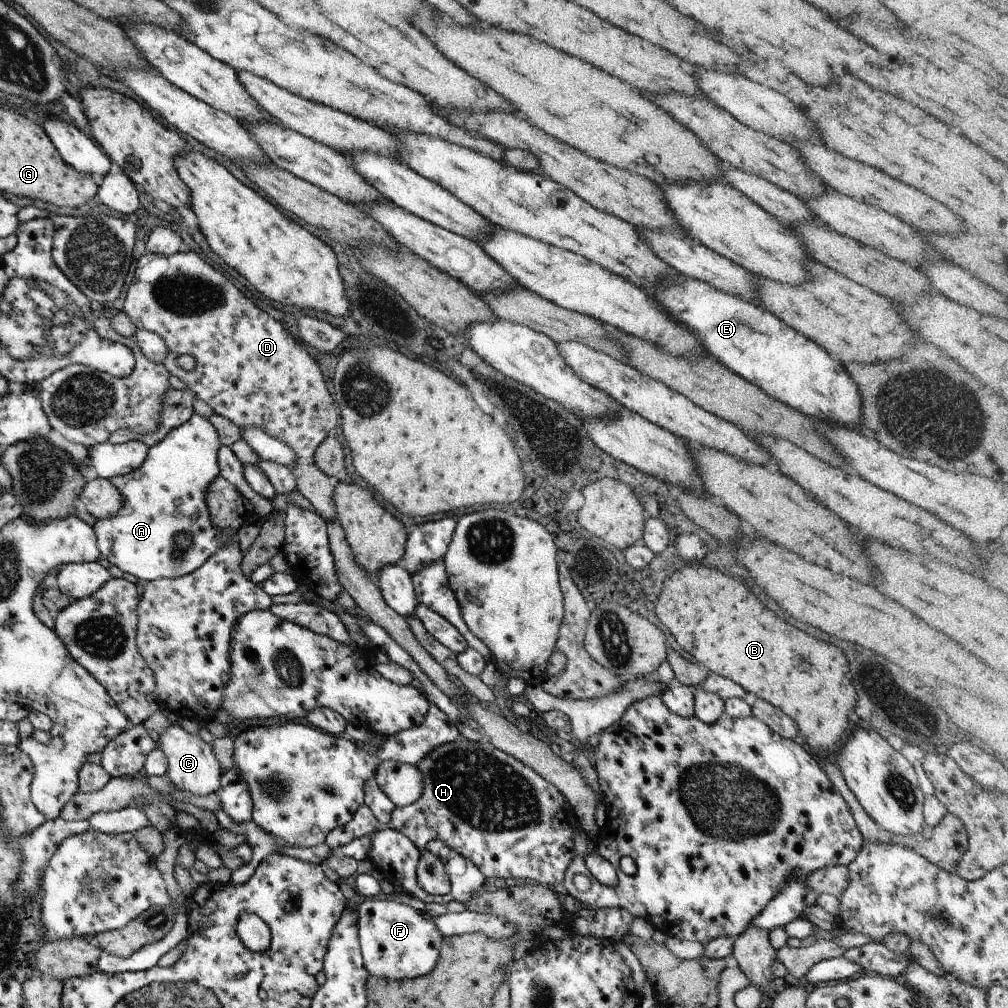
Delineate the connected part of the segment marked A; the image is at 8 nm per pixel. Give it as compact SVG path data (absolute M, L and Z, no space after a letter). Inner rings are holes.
M193 414L184 424L167 432L160 442L155 442L149 447L145 460L138 468L123 476L109 478L109 484L121 497L119 510L109 518L96 519L92 527L95 546L99 550L100 558L107 560L108 566L115 566L122 573L133 575L141 582L159 578L173 579L194 572L219 548L236 539L235 534L223 536L215 530L205 504L205 490L219 475L216 462L219 446L215 428L205 418ZM179 532L187 532L191 536L191 546L183 552L183 556L181 554L173 556L172 539Z

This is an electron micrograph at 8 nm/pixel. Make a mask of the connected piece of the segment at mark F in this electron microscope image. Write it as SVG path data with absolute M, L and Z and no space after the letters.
M365 900L358 904L358 943L362 956L362 965L369 975L386 981L414 979L429 973L435 966L439 945L442 941L440 930L433 924L433 918L411 906L392 900Z

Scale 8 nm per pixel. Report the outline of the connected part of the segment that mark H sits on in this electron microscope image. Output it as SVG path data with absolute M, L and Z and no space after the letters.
M463 738L434 748L429 754L421 758L415 766L420 770L423 777L422 793L419 800L404 807L394 808L385 828L399 831L419 849L433 839L444 842L451 850L458 852L463 858L468 858L477 867L477 870L483 874L484 878L503 878L503 880L505 878L523 878L523 880L534 881L544 887L546 884L550 884L551 888L553 884L562 882L565 869L574 857L572 838L573 828L575 828L576 823L574 822L570 827L567 825L567 814L562 811L563 806L567 803L566 798L555 786L541 778L532 768L495 748L491 743L481 744L478 741L470 741Z

